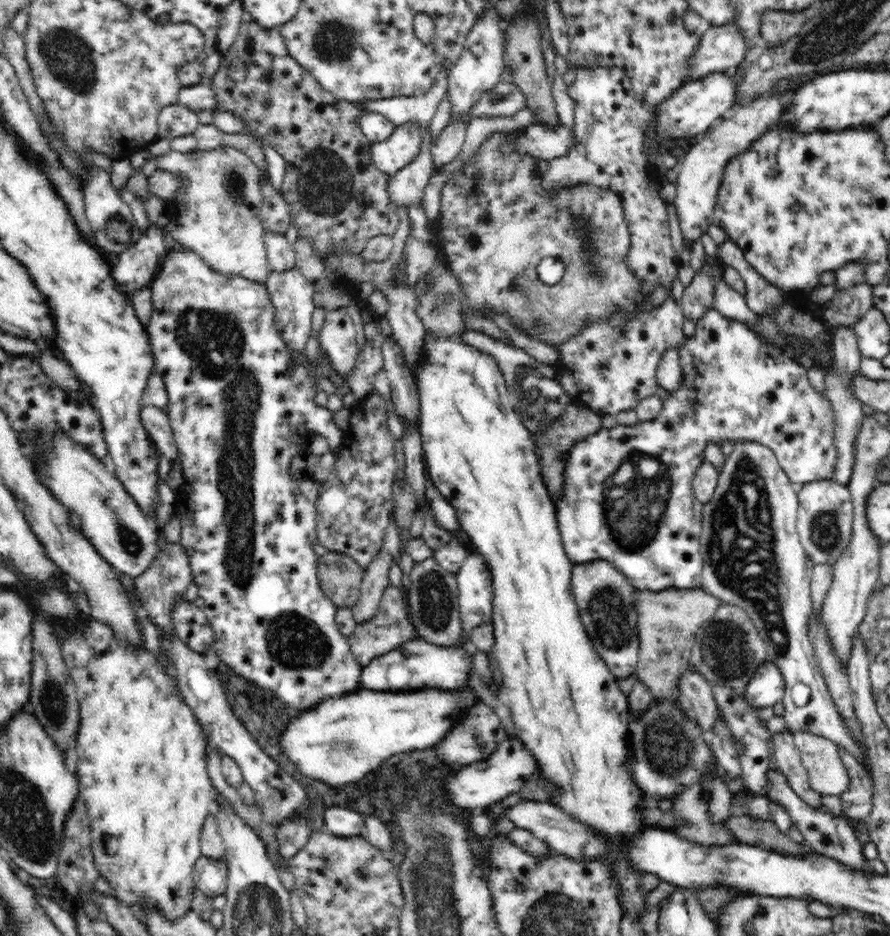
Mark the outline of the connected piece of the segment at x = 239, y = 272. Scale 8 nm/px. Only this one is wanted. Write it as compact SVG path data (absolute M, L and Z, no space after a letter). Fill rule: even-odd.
M220 146L212 150L196 149L186 153L170 151L155 157L155 161L160 170L174 173L184 183L182 190L178 190L178 196L174 194L177 209L173 209L171 221L166 225L178 246L192 250L210 269L224 276L241 276L266 285L269 267L263 239L265 230L259 217L263 199L262 178L260 170L252 160L234 147Z

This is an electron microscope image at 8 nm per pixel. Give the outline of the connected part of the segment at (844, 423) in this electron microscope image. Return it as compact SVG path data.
M838 326L833 329L833 367L827 374L825 380L825 395L830 401L833 410L833 431L834 431L834 444L837 454L836 470L834 470L834 480L838 485L848 487L850 480L852 479L852 472L855 466L855 453L856 449L856 436L858 436L858 430L862 426L862 420L864 420L865 413L863 412L864 406L858 397L854 393L850 393L850 382L852 378L859 374L859 368L863 354L860 352L857 336L852 326Z

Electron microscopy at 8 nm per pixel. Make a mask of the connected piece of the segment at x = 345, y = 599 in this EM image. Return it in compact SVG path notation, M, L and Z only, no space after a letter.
M328 551L319 557L317 577L323 594L337 607L354 607L360 597L364 569L344 553Z

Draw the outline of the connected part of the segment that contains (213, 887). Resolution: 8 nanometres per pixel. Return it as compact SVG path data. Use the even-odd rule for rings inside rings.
M200 856L194 864L195 888L206 896L214 897L227 891L227 865L222 861Z

